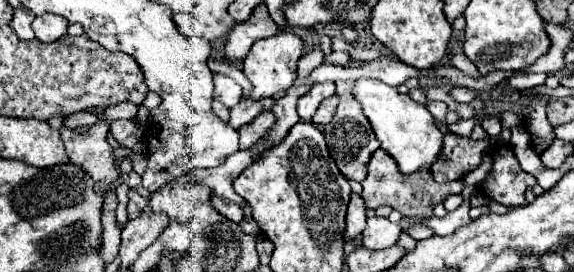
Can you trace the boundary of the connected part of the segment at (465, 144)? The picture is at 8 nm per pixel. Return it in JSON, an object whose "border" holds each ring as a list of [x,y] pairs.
{"border":[[[456,134],[444,136],[444,162],[438,162],[434,170],[434,178],[438,182],[450,182],[462,178],[472,168],[482,164],[482,154],[488,148],[486,140],[472,140]]]}

